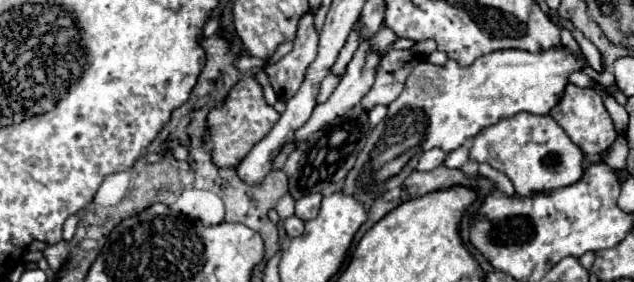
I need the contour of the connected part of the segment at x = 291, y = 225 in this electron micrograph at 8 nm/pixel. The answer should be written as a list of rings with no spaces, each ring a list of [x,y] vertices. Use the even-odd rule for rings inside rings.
[[[291,216],[291,218],[283,220],[283,228],[285,228],[287,238],[297,238],[303,232],[303,222],[297,220],[297,216]]]

